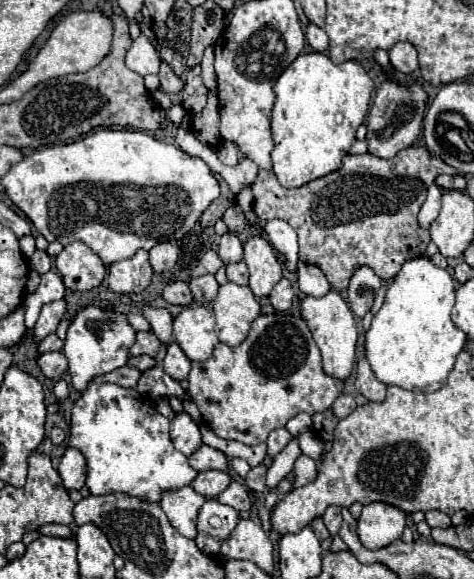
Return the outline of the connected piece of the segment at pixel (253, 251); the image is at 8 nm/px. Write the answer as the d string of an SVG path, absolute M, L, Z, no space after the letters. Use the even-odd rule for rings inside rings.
M259 234L253 236L253 238L249 238L245 242L245 264L249 268L249 288L253 290L253 294L257 298L269 296L271 290L273 290L273 286L283 278L283 266L279 262L273 246L263 236L259 236Z

